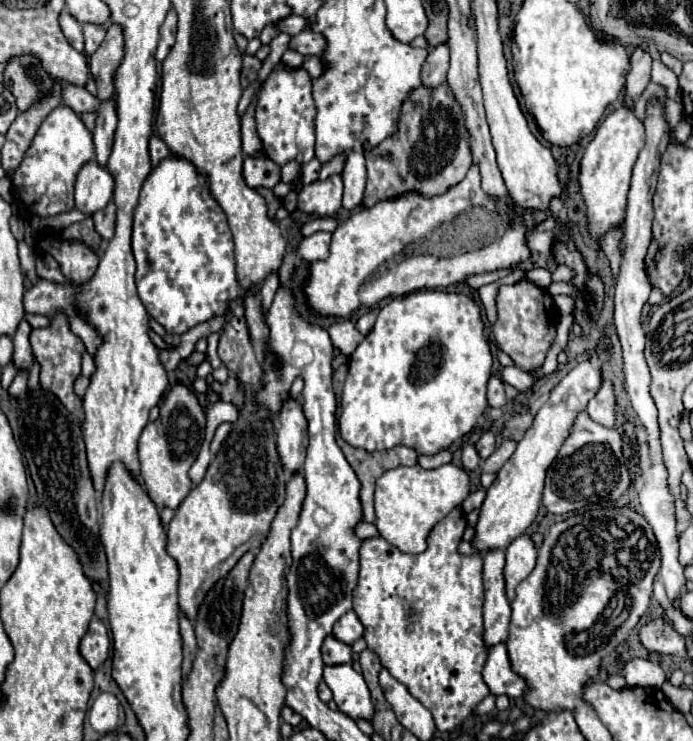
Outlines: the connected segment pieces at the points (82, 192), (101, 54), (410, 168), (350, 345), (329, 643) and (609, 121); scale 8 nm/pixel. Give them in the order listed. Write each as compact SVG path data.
M95 159L85 163L75 181L75 205L85 215L103 209L115 189L115 179L107 167L99 165Z
M109 25L107 29L107 37L101 43L101 47L89 57L89 69L91 75L97 81L99 87L99 99L109 99L113 95L113 75L117 71L117 67L121 65L121 59L125 55L125 43L123 43L123 35L121 35L121 27Z
M443 83L437 89L415 89L403 103L397 133L369 151L365 159L367 189L363 207L371 207L381 199L393 199L405 191L419 191L425 197L433 197L459 183L473 163L473 153L469 151L465 113L457 99L453 99L449 85Z
M339 321L335 325L329 327L329 337L333 341L333 345L343 353L343 355L351 355L357 345L363 341L363 335L355 329L355 325L351 321Z
M327 635L321 647L323 661L327 665L339 665L339 663L351 663L351 645L341 643L339 639L333 639L333 635Z
M619 105L603 119L593 141L585 149L585 155L581 159L581 171L579 171L579 185L581 185L581 195L585 199L585 205L587 205L589 227L597 239L611 225L621 225L625 219L631 171L643 145L645 145L643 123L637 119L633 107Z

